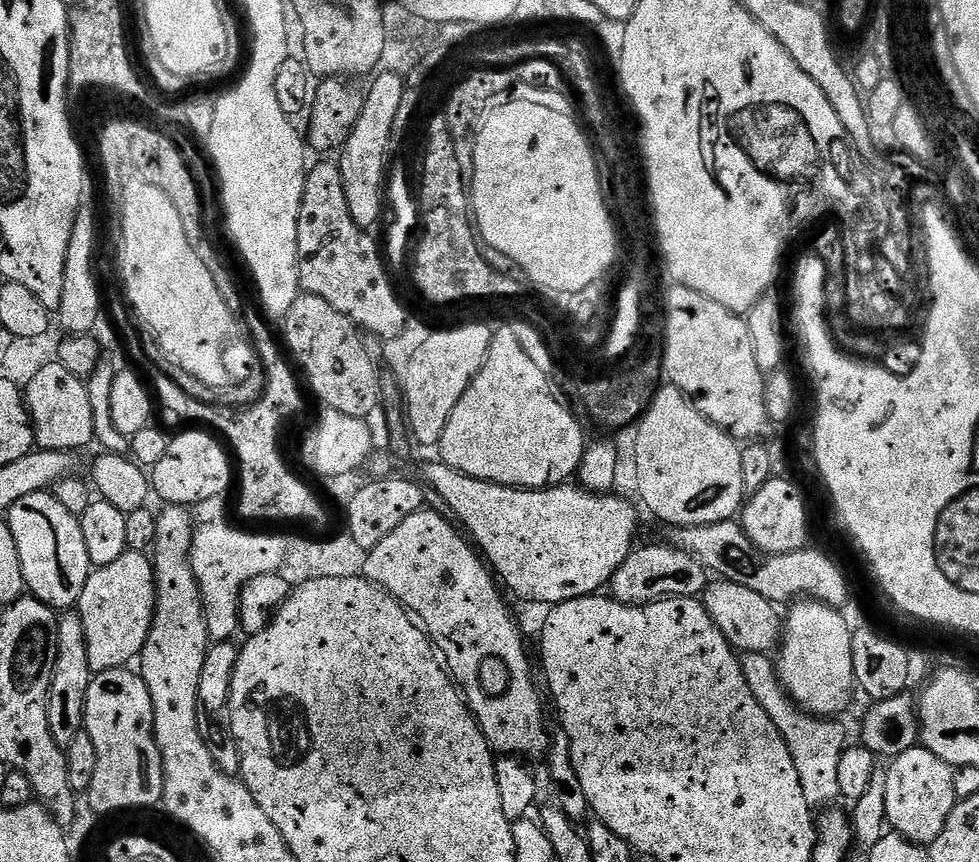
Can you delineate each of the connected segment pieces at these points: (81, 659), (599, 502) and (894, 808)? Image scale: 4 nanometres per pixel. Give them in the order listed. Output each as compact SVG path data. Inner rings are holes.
M68 610L58 619L58 654L54 662L52 685L48 691L48 725L54 742L67 746L84 731L86 694L94 673L88 657L88 639L84 633L84 621L76 610Z
M435 463L423 465L427 483L436 487L437 494L448 503L449 510L468 527L467 535L502 584L504 579L503 587L508 587L524 600L555 606L599 593L603 589L600 587L603 584L605 587L612 580L615 572L634 551L632 539L636 536L636 512L626 501L619 500L616 494L597 494L580 486L557 486L543 490L505 488L503 484L487 484L484 480L463 476L446 463Z
M917 746L895 757L886 768L886 818L887 827L897 836L905 836L912 844L931 846L942 834L946 818L958 803L954 794L954 769L942 762L931 750Z

